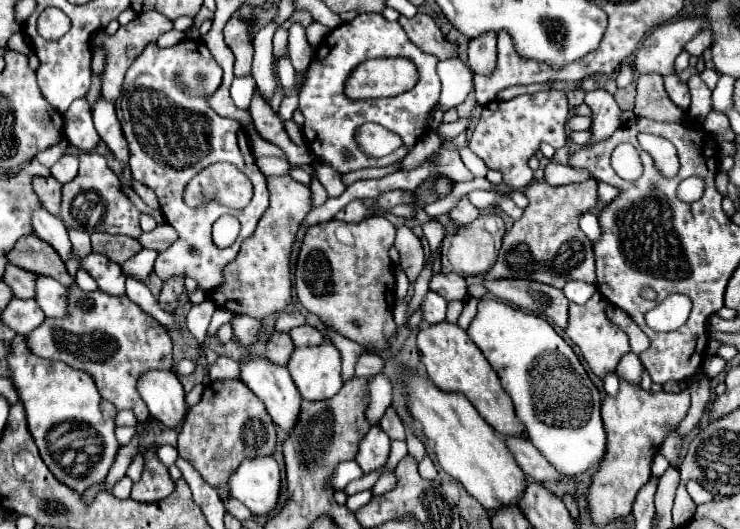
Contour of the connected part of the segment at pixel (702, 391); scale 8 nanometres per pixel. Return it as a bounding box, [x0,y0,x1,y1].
[680,379,710,437]

